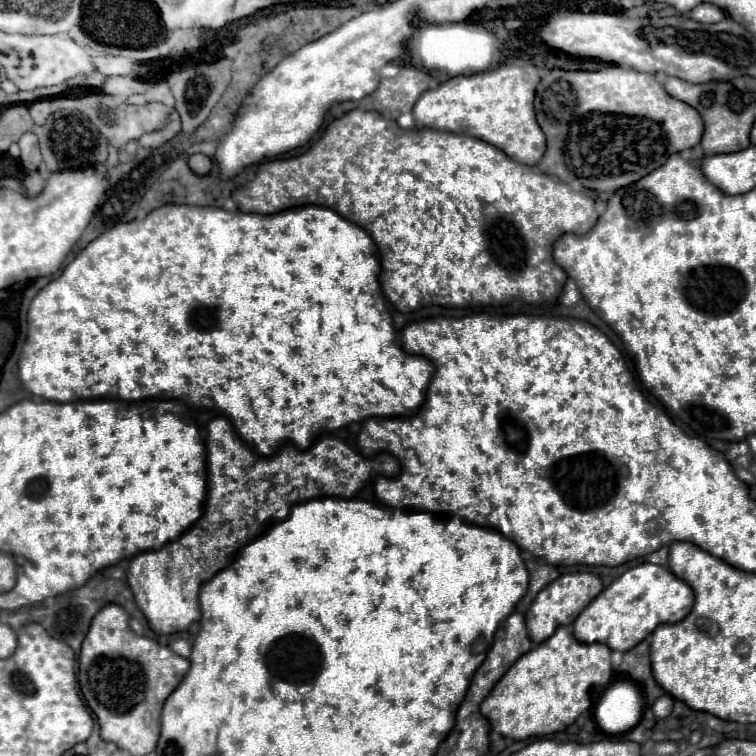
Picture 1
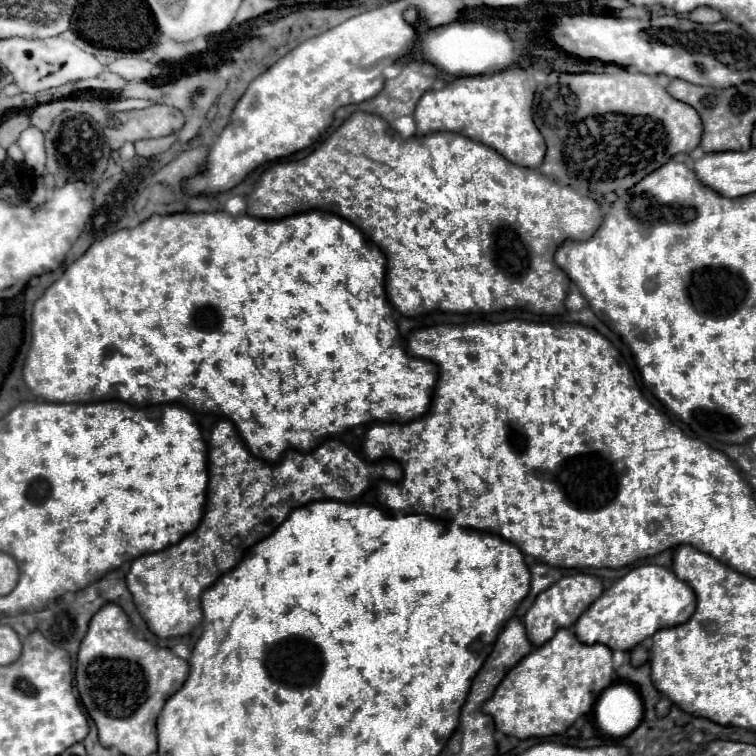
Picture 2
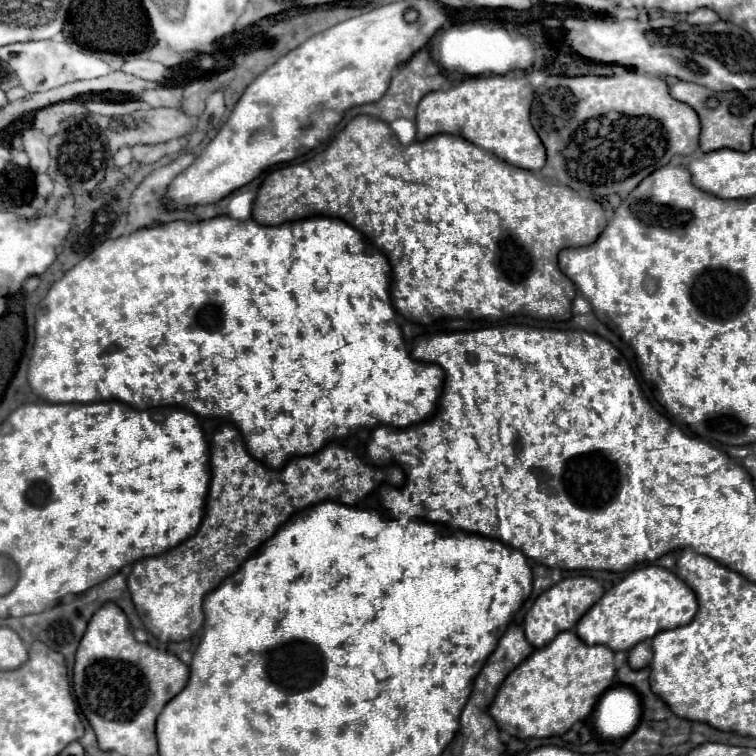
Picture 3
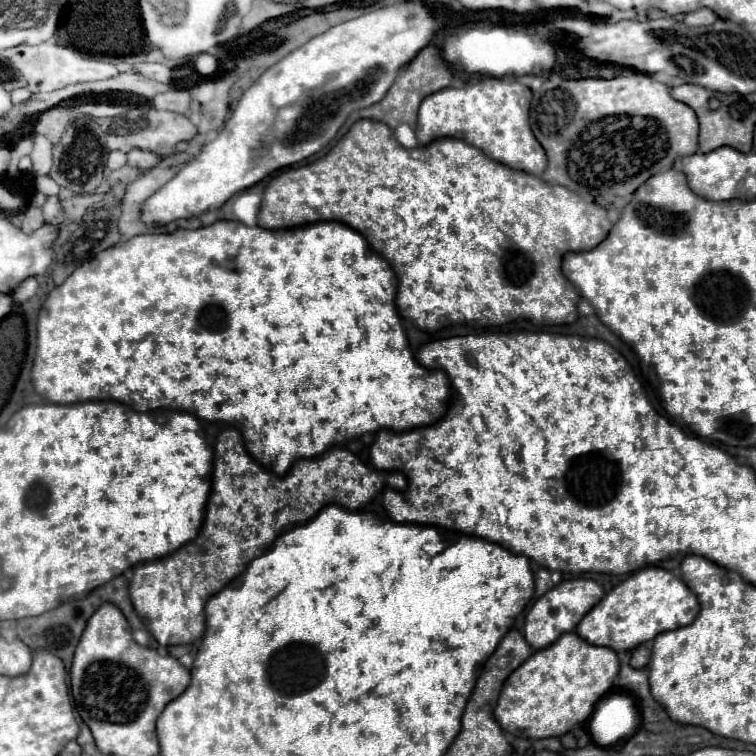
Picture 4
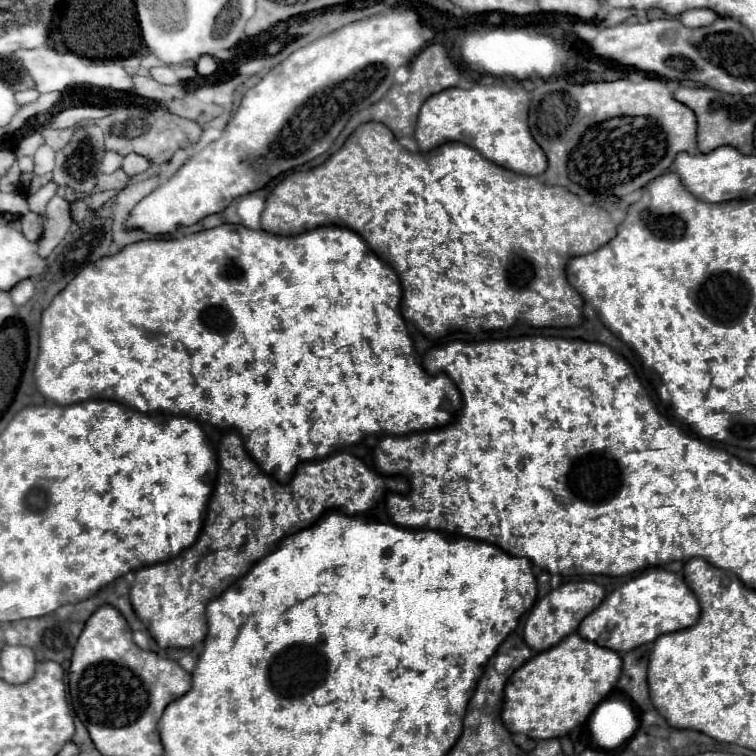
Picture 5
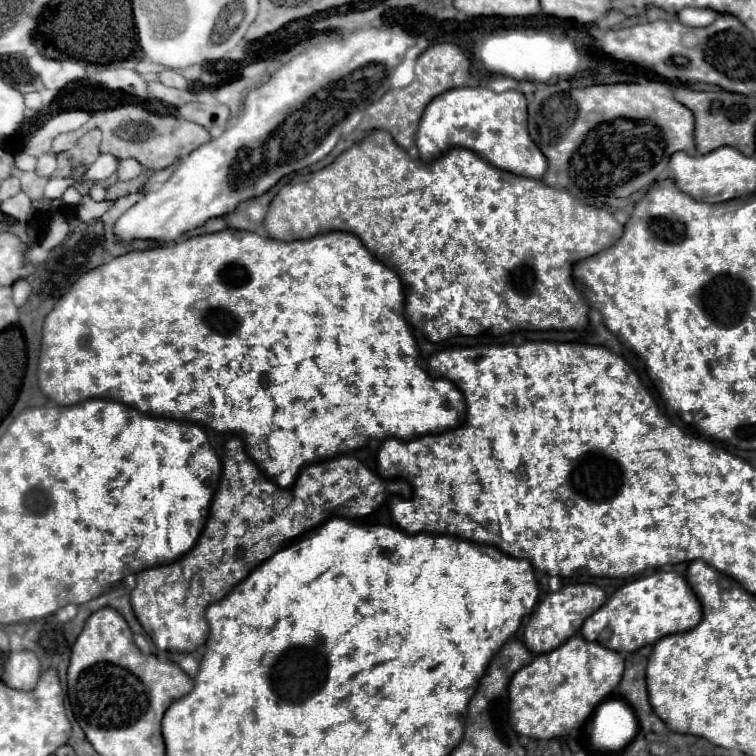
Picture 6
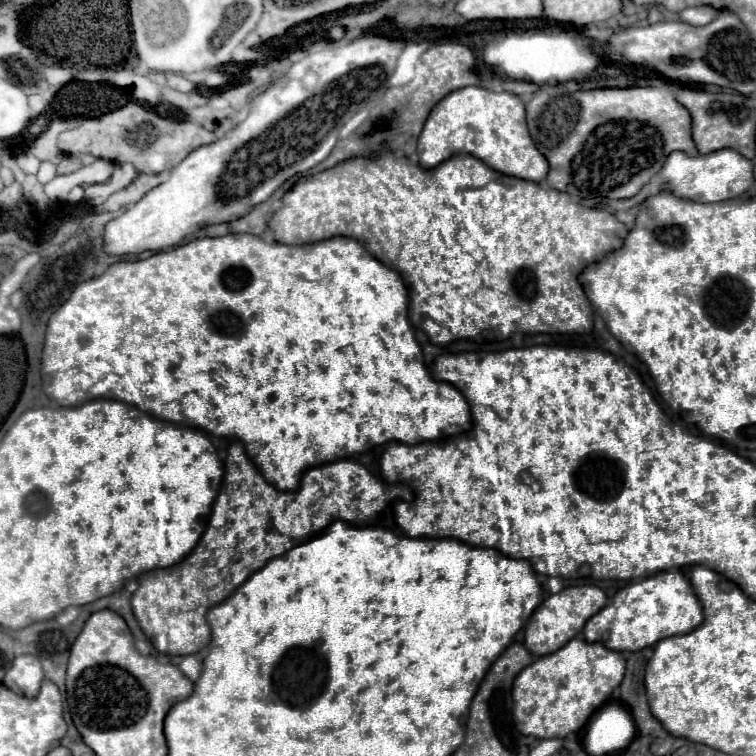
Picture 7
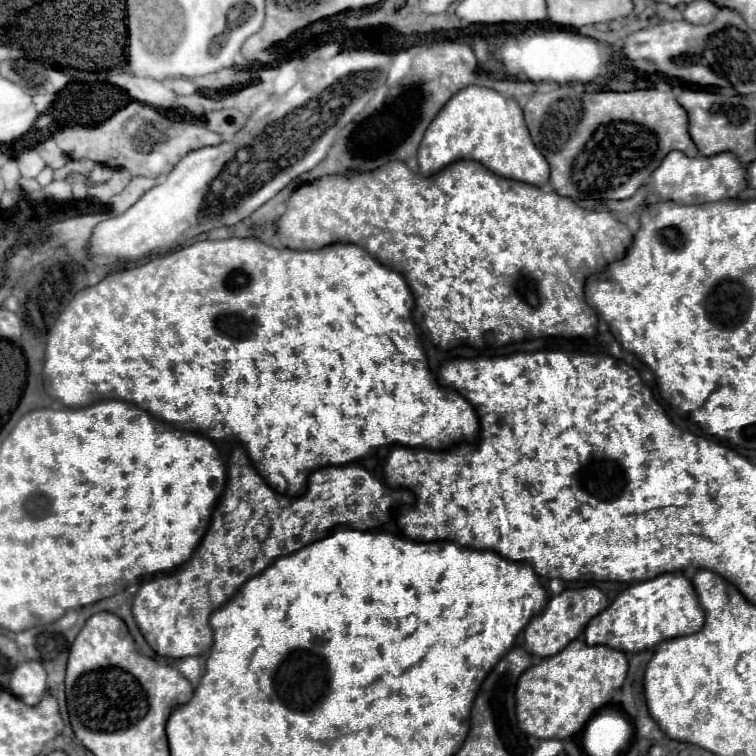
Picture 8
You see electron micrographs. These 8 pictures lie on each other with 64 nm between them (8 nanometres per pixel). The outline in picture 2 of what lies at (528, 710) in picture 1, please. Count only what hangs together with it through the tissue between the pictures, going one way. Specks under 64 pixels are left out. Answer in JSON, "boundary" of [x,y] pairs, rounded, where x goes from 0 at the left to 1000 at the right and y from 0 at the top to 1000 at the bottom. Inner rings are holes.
{"boundary":[[[741,831],[730,847],[706,857],[698,868],[693,868],[659,905],[653,921],[640,929],[638,942],[651,947],[656,966],[680,974],[685,979],[696,976],[720,976],[749,968],[767,947],[783,939],[794,915],[804,910],[812,899],[810,884],[810,860],[799,852],[767,852],[754,831]]]}

